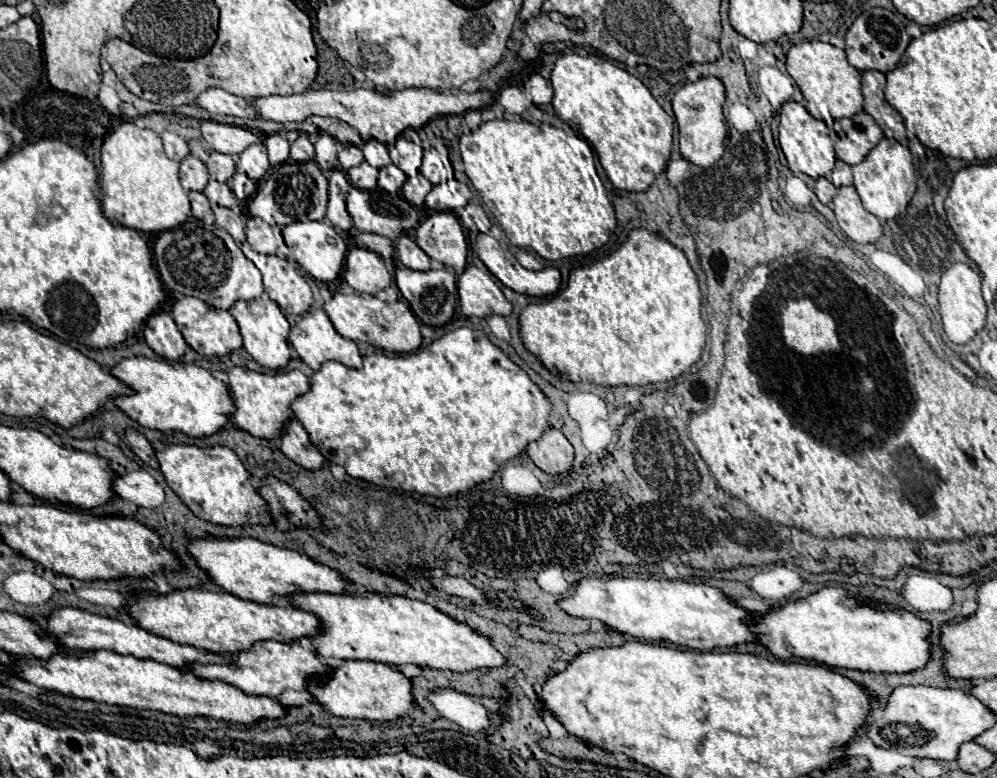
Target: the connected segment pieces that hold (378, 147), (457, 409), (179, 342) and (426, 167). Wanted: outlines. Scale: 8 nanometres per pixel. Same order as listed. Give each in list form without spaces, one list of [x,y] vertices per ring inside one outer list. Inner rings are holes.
[[[368,140],[368,142],[364,144],[362,152],[364,152],[366,162],[368,162],[370,166],[374,166],[374,168],[382,168],[382,166],[390,166],[390,164],[392,164],[386,146],[380,144],[378,140]]]
[[[458,328],[452,332],[446,332],[442,338],[434,340],[432,344],[412,352],[412,354],[382,354],[382,352],[374,352],[364,356],[364,368],[362,370],[354,370],[348,368],[340,362],[324,362],[320,370],[316,370],[310,378],[310,390],[302,396],[298,396],[292,404],[290,404],[292,414],[296,416],[296,420],[306,428],[310,442],[314,444],[314,448],[328,460],[328,462],[346,462],[346,472],[352,478],[360,478],[378,486],[388,486],[388,488],[400,488],[400,490],[408,490],[408,492],[418,492],[418,494],[444,494],[444,496],[452,496],[456,492],[468,490],[480,482],[488,482],[494,472],[498,470],[500,464],[504,464],[510,458],[516,458],[520,452],[524,452],[524,448],[538,440],[542,436],[542,432],[548,428],[548,412],[550,412],[550,404],[546,400],[546,396],[540,392],[540,388],[528,378],[528,374],[518,368],[500,348],[496,348],[486,336],[484,332],[476,332],[472,328]]]
[[[158,312],[148,318],[144,328],[144,338],[148,346],[166,360],[180,360],[188,348],[174,318],[166,312]]]
[[[435,149],[424,151],[422,164],[420,167],[421,174],[430,180],[433,185],[440,182],[450,181],[454,178],[453,168],[445,168],[442,160]]]

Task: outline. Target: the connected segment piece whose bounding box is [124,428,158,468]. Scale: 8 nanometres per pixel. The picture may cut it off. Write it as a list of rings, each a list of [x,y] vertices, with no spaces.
[[[126,428],[124,438],[126,438],[130,450],[132,450],[144,464],[148,464],[148,466],[152,466],[152,468],[158,468],[158,462],[156,462],[152,444],[150,444],[138,430],[134,430],[134,428]]]

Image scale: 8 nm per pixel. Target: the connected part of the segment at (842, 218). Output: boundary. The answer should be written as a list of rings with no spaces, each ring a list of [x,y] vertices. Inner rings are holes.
[[[854,186],[838,188],[832,200],[832,210],[836,214],[838,226],[844,230],[844,234],[850,240],[858,244],[868,244],[876,242],[882,236],[880,220],[864,210]]]

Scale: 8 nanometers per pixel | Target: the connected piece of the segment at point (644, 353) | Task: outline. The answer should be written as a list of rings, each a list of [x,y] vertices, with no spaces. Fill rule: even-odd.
[[[644,228],[632,230],[628,240],[620,246],[618,252],[606,256],[604,260],[598,260],[590,266],[582,266],[570,272],[570,280],[568,286],[564,290],[560,290],[556,296],[548,298],[548,302],[542,304],[528,304],[522,314],[520,314],[520,338],[526,346],[526,350],[536,356],[536,360],[548,368],[550,372],[562,374],[566,376],[570,382],[594,382],[600,386],[620,386],[620,384],[628,384],[628,386],[644,386],[648,382],[658,384],[658,382],[668,382],[678,378],[682,372],[686,372],[694,362],[700,360],[702,350],[704,350],[704,342],[706,342],[706,326],[702,322],[700,316],[700,288],[698,288],[698,278],[694,274],[694,270],[690,268],[684,252],[680,252],[680,248],[668,244],[662,236],[658,234],[650,234]]]

